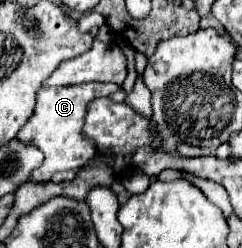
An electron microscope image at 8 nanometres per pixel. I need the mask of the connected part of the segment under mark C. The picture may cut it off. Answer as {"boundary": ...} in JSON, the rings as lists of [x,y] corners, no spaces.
{"boundary":[[[82,83],[74,87],[42,87],[36,97],[34,115],[20,129],[18,139],[36,145],[44,153],[44,163],[32,173],[34,181],[50,181],[56,171],[78,171],[94,157],[94,143],[82,135],[86,107],[110,93],[118,91],[116,83]]]}

